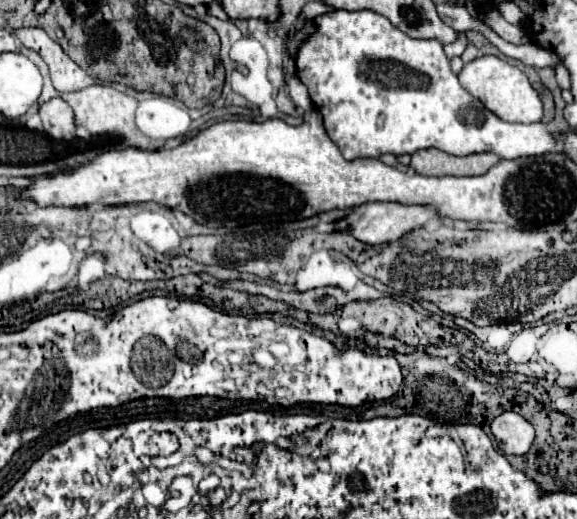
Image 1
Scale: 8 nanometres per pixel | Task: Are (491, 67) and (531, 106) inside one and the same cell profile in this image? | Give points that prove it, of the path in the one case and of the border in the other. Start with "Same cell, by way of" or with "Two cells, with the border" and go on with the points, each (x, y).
Same cell, by way of (504, 91)

